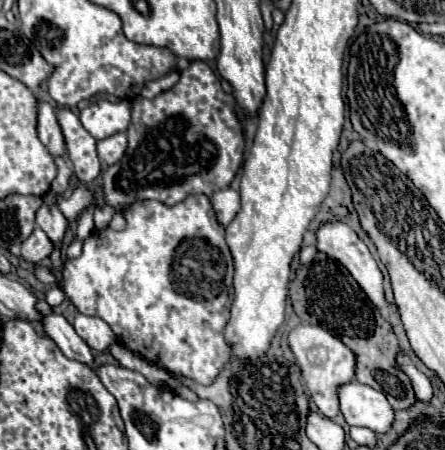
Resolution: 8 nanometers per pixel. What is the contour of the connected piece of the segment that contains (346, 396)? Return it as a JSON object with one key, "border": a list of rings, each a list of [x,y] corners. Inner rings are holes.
{"border":[[[351,381],[339,387],[341,413],[349,425],[369,427],[375,433],[385,433],[393,421],[393,409],[381,391],[369,385]]]}

